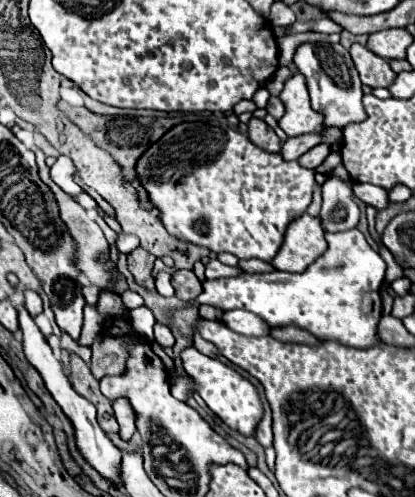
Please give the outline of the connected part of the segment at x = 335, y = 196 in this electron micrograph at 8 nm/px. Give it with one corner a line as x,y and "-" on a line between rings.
343,166
329,172
331,178
323,184
321,220
327,232
345,232
359,224
359,208
353,200
349,174

